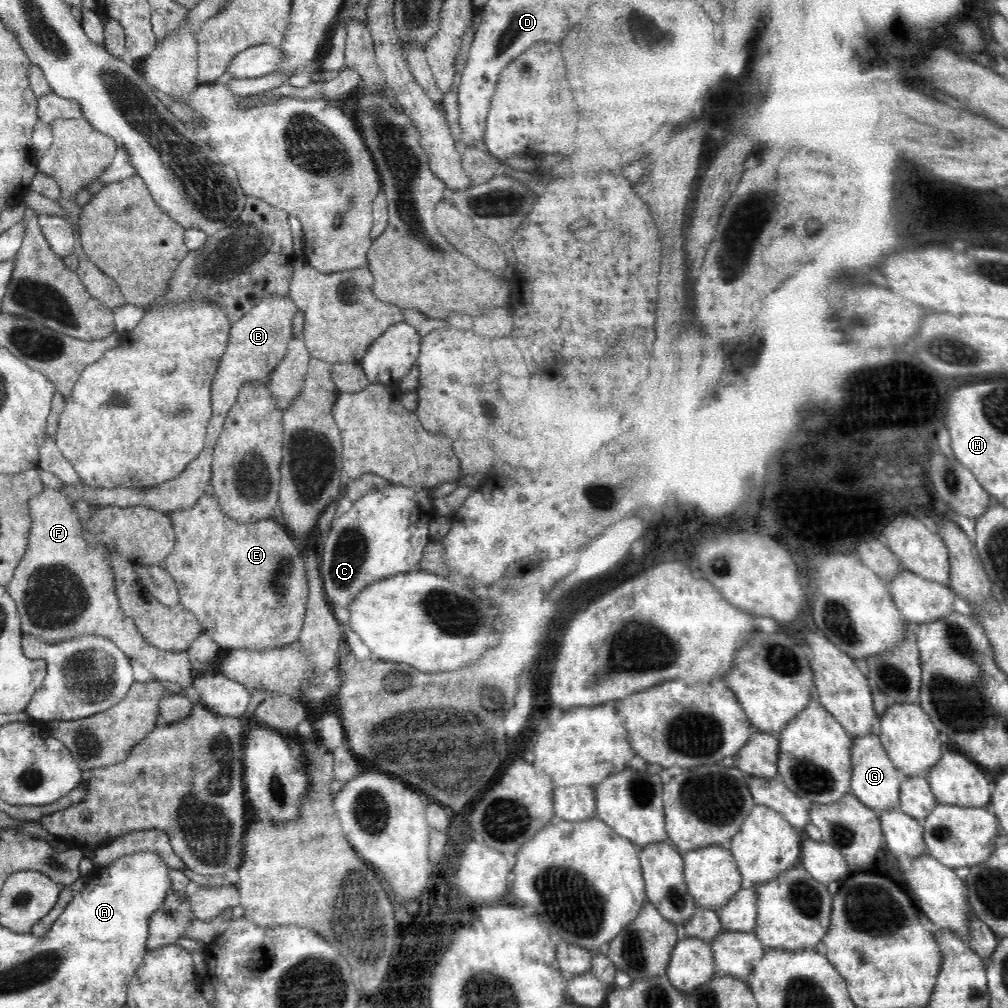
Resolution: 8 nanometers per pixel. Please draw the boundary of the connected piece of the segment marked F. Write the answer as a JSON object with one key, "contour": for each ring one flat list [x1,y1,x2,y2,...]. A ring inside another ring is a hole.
{"contour":[[45,488,30,497,28,508,32,519,28,548,7,587,8,593,16,602,22,632,32,634,48,644,58,644,76,636,102,636,114,642,129,659,134,658,143,664,157,681,176,684,183,690,193,685,198,672,192,668,187,651,161,651,153,647,140,635,136,624,124,615,120,599,116,595,114,572,107,560,112,553,103,544,95,546,84,539,82,517,74,509,74,499,64,491]]}

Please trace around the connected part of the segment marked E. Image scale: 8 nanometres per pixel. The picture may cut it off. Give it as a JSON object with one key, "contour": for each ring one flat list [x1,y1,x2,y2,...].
{"contour":[[210,490,190,508,170,511,169,517,175,532,175,548,165,559,165,569,180,591,181,604,200,621,203,633,228,651,265,651,296,644,305,624,309,600,308,577,300,548,283,524,272,518,236,523,222,511,216,495,212,495]]}

